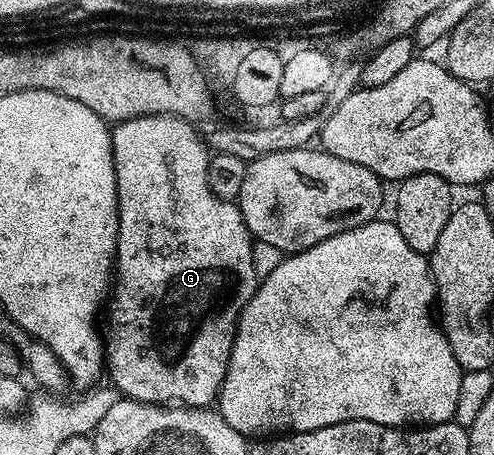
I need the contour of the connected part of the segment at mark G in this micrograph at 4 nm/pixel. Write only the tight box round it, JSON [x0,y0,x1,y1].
[103,114,259,408]

